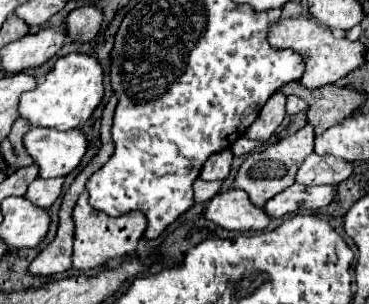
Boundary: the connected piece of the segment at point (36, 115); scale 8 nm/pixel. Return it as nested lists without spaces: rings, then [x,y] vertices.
[[[75,52],[67,54],[55,62],[53,70],[45,76],[45,82],[41,82],[35,90],[21,94],[19,114],[21,118],[29,120],[33,126],[41,128],[57,128],[57,130],[79,128],[87,122],[87,118],[103,100],[105,92],[103,76],[105,70],[95,56],[75,54]]]

